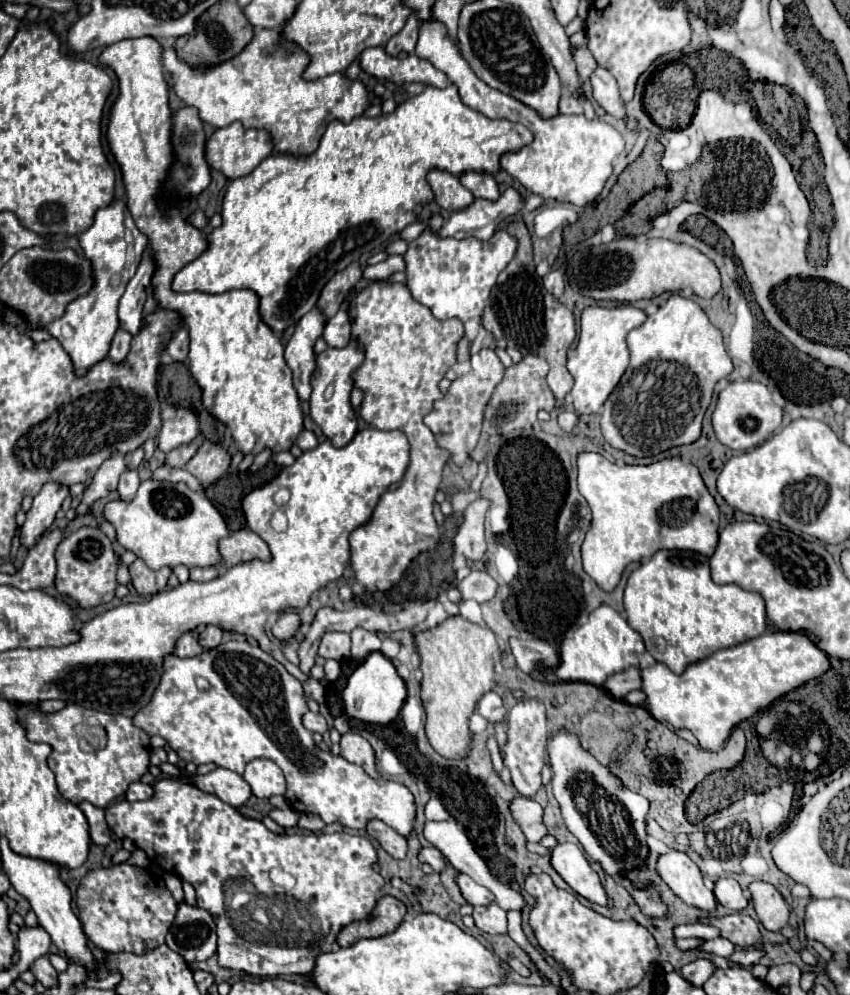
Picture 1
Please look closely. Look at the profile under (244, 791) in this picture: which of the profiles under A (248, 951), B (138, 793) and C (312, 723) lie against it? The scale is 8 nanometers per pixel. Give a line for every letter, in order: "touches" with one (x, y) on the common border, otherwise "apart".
A: touches (215, 795)
B: apart
C: apart

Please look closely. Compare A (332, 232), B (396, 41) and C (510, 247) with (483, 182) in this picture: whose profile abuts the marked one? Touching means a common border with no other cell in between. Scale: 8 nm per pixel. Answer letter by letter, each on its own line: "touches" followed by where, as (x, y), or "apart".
A: touches (479, 173)
B: apart
C: apart

